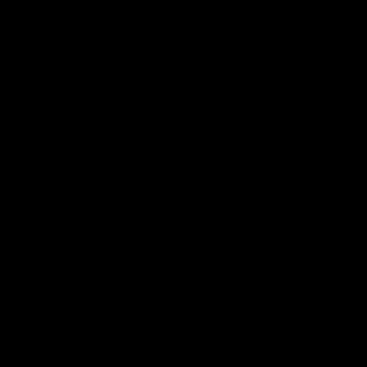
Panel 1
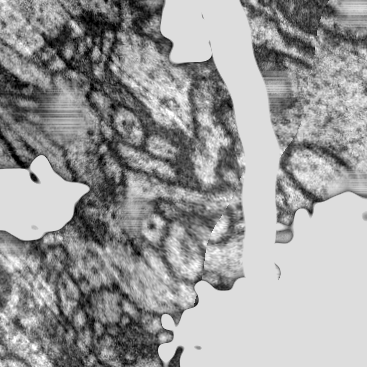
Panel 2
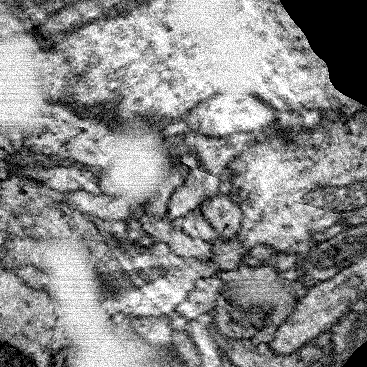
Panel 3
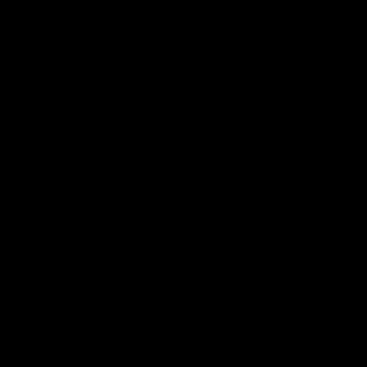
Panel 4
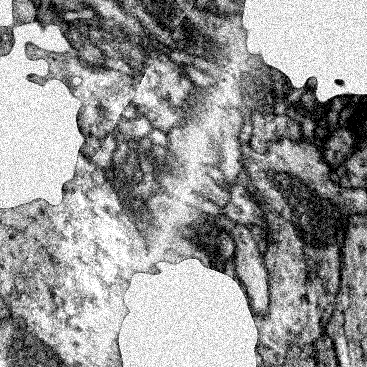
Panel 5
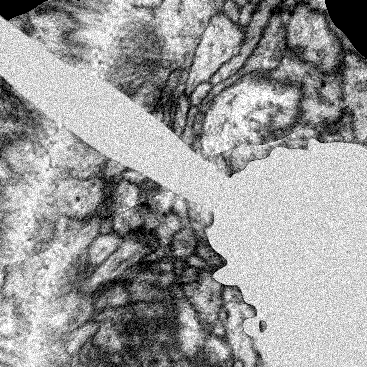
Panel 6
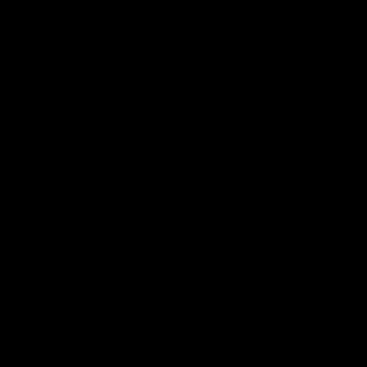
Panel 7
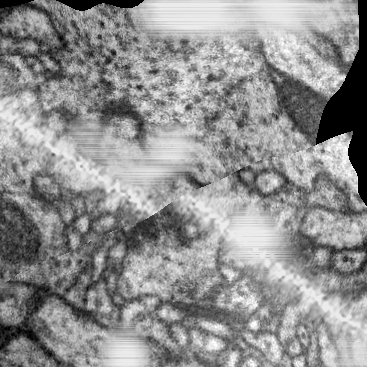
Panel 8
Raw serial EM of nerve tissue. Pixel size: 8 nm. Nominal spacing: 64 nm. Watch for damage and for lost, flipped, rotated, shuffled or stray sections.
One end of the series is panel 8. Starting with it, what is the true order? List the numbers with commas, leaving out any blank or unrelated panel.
8, 6, 5, 3, 2

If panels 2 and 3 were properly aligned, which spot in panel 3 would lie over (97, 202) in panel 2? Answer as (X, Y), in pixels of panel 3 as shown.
(130, 259)

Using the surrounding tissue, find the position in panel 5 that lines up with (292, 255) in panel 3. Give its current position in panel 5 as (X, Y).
(197, 77)

